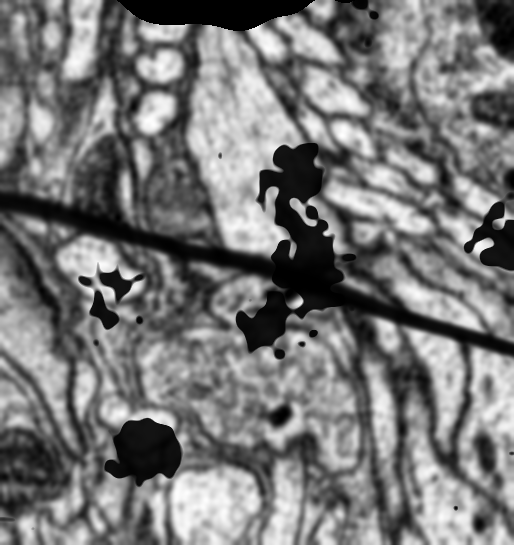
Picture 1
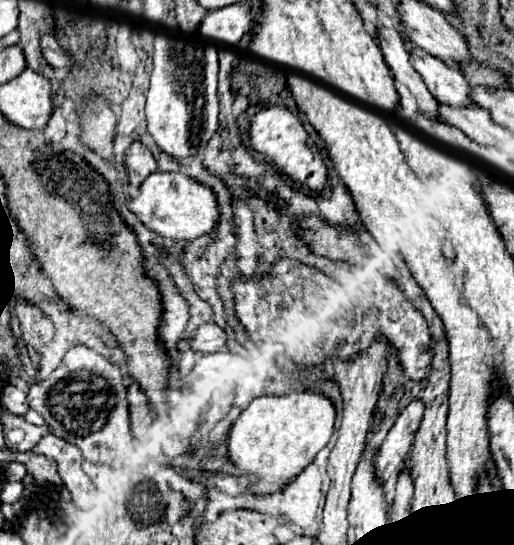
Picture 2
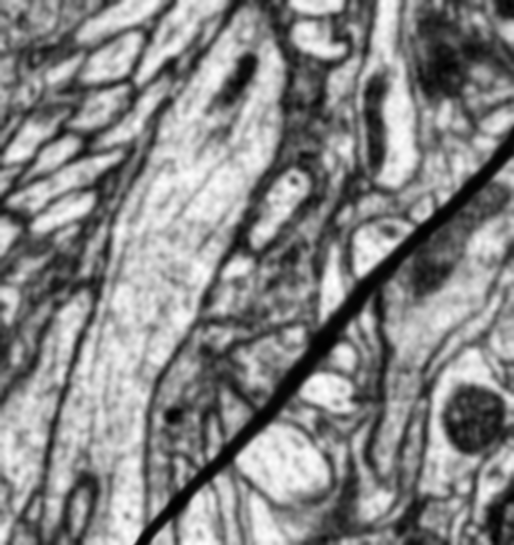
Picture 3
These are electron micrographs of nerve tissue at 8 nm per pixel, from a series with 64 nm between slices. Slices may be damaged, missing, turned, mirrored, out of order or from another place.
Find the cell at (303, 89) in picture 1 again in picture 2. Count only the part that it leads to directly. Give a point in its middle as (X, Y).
(429, 29)

